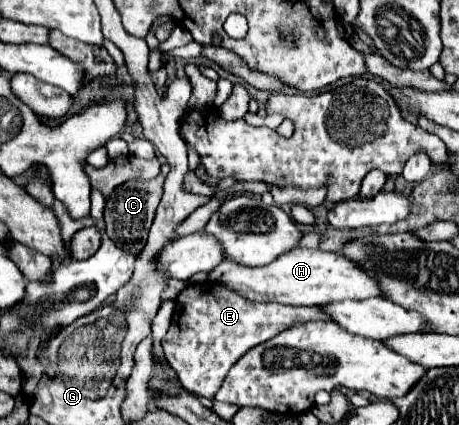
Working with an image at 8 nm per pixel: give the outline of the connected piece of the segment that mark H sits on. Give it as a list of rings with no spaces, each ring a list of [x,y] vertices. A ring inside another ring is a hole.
[[[295,249],[283,253],[265,267],[237,267],[227,259],[209,273],[209,281],[233,287],[241,297],[253,301],[277,301],[285,305],[329,305],[345,299],[385,297],[379,283],[355,261],[341,253],[327,253],[321,249]]]

